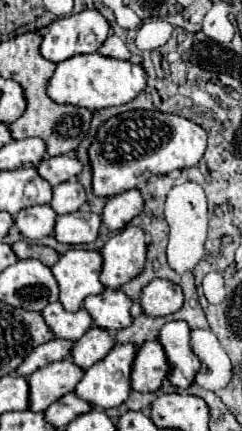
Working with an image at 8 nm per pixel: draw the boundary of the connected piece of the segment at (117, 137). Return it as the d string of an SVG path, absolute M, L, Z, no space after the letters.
M132 110L120 116L112 116L98 128L88 148L92 166L92 192L96 196L110 198L120 192L138 188L150 176L168 174L172 170L182 170L198 164L198 160L204 156L204 150L206 132L182 116L156 110Z

